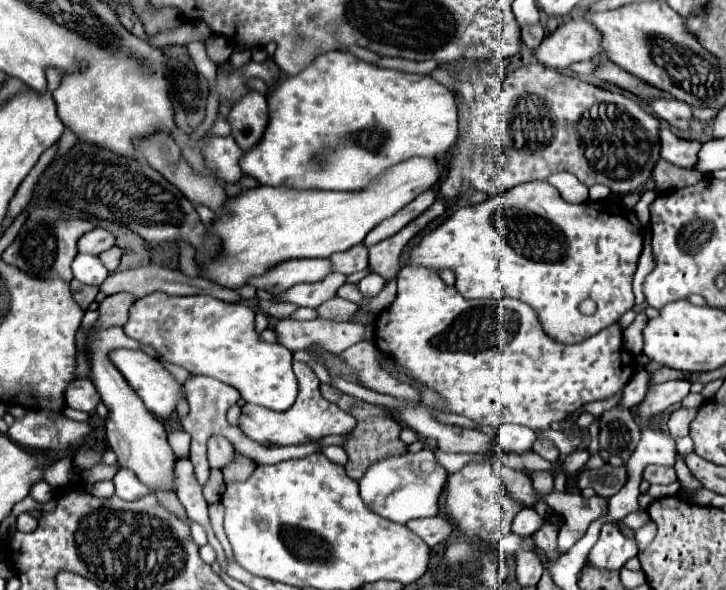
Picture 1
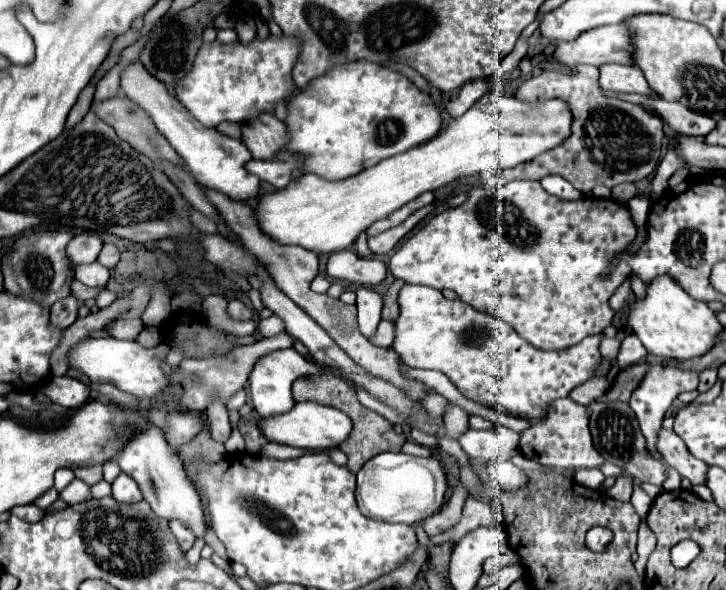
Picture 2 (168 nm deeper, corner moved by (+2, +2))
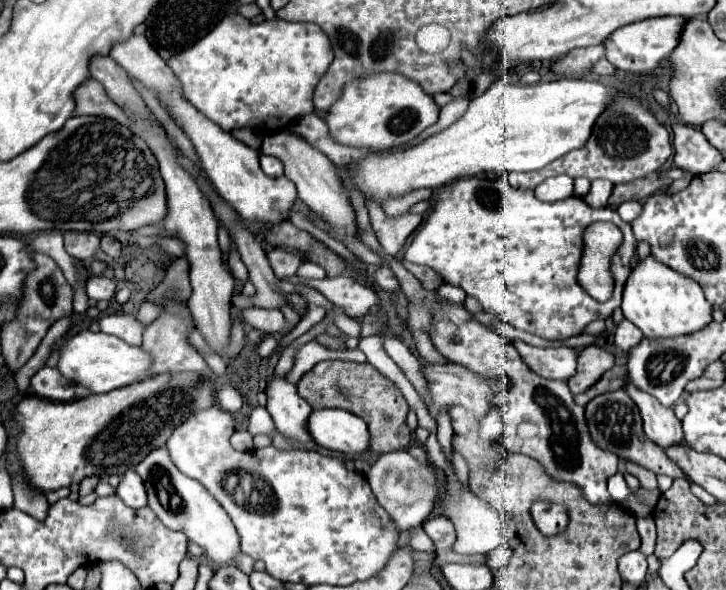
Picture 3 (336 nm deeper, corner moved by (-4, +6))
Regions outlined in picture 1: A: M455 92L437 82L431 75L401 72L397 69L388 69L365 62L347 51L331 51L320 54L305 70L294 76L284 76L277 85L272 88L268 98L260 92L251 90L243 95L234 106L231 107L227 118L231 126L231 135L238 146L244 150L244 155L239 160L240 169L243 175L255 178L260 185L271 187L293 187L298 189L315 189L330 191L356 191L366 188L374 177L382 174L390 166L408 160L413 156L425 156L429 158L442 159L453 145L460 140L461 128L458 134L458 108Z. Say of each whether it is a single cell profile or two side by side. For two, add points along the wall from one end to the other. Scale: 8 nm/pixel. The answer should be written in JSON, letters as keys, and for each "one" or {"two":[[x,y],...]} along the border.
{"A":{"two":[[267,98],[268,124],[256,145],[244,152]]}}

